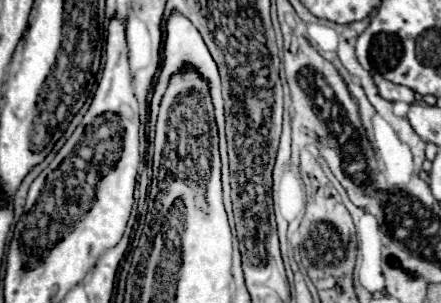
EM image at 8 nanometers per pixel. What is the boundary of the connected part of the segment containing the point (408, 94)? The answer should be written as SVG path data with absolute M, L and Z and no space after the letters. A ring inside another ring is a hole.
M379 80L377 88L379 88L379 94L389 102L395 102L395 100L401 100L401 102L407 102L407 104L413 102L415 92L407 86L399 86L399 84L393 84L389 80Z

